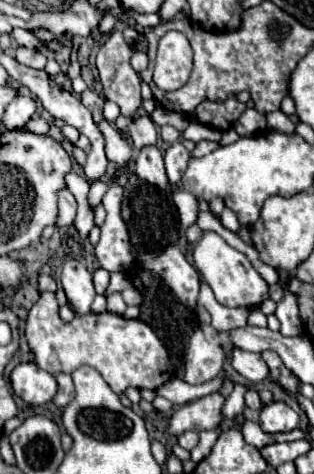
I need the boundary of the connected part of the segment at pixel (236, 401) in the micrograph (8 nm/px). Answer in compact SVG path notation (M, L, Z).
M236 385L234 387L234 391L228 395L228 399L224 403L224 409L222 409L224 417L238 417L238 415L242 415L242 411L244 411L244 391L246 391L244 385Z

